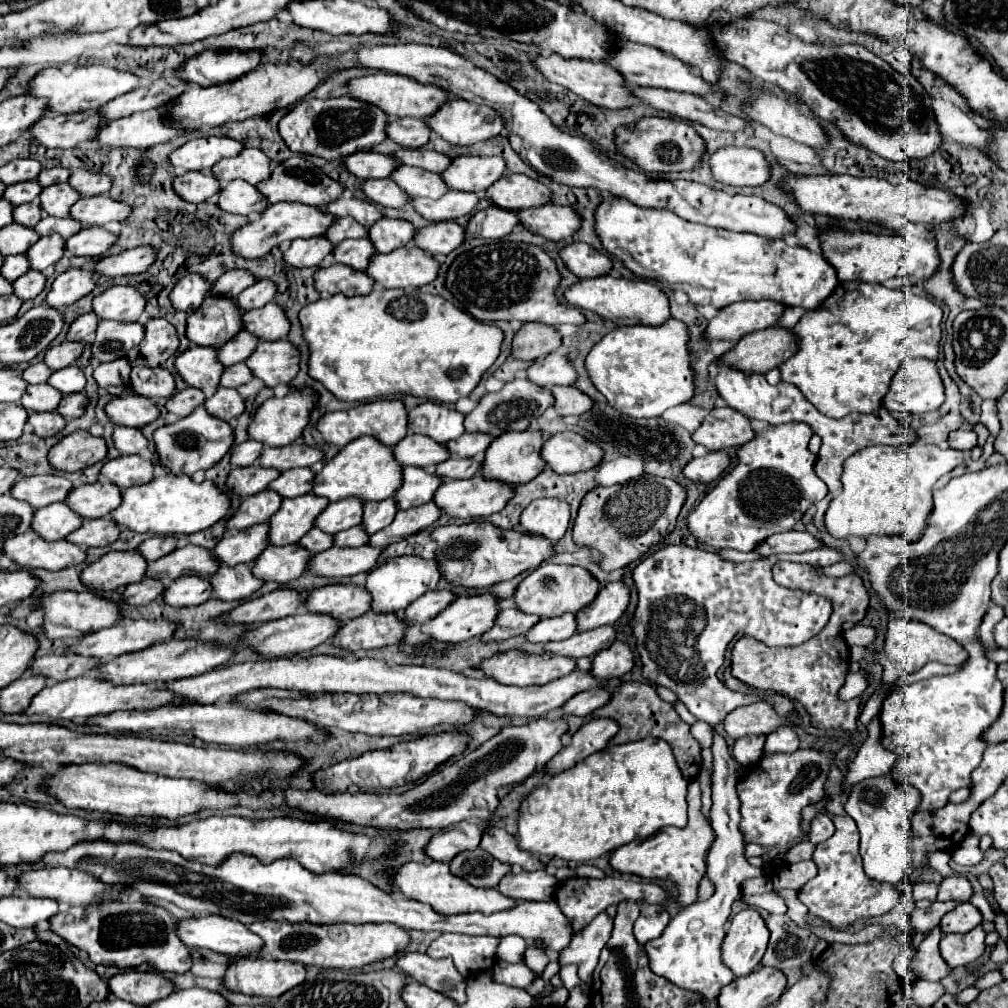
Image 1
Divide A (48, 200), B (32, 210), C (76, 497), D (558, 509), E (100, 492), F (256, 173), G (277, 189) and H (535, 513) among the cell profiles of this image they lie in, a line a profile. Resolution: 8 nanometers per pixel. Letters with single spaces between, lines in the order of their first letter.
A
B
C E
D H
F
G

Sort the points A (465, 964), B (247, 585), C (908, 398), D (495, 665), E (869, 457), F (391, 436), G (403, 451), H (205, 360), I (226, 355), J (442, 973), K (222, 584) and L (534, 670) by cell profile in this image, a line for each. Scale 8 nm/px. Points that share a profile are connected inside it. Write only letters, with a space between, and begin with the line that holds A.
A
B K
C
D L
E
F
G
H
I
J

